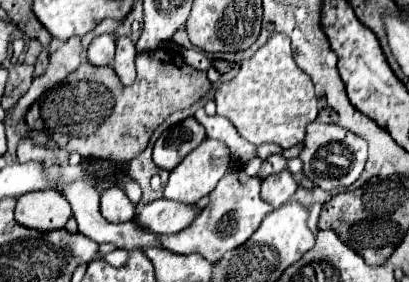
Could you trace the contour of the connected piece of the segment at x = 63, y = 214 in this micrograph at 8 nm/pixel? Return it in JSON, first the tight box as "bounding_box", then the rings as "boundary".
{"bounding_box":[16,191,70,233],"boundary":[[[34,191],[18,197],[16,221],[22,227],[48,233],[54,229],[64,229],[70,217],[70,203],[58,191]]]}

